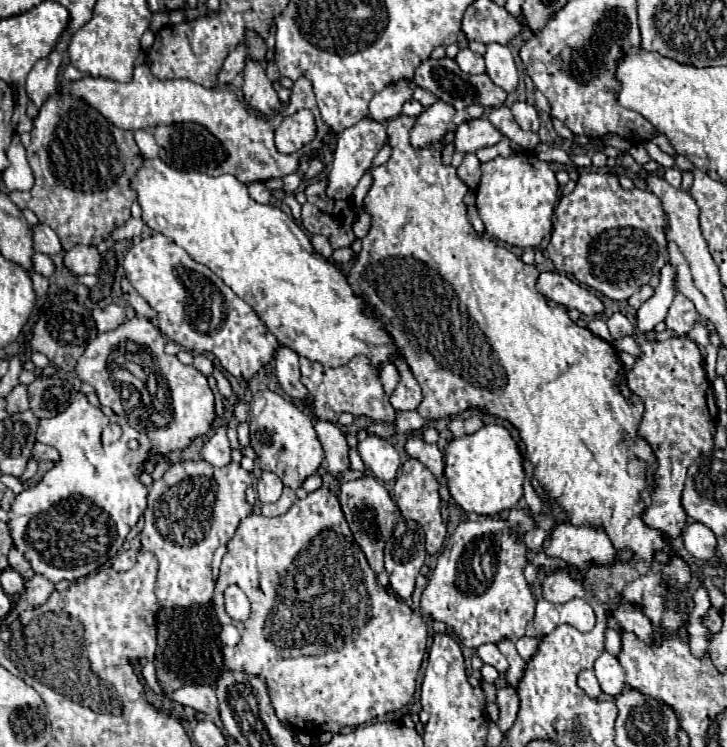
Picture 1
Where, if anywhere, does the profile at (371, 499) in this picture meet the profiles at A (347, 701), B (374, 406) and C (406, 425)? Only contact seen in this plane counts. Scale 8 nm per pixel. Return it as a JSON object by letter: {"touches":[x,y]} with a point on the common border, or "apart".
{"A":{"touches":[353,536]},"B":"apart","C":"apart"}

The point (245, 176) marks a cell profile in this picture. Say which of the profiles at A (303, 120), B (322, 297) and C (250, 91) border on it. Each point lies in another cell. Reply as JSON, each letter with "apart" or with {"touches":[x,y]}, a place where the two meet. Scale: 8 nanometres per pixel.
{"A":{"touches":[306,144]},"B":{"touches":[230,174]},"C":{"touches":[256,110]}}

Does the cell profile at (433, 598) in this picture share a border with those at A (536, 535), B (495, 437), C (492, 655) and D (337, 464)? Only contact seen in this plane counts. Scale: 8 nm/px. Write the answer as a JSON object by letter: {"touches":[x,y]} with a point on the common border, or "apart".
{"A":{"touches":[523,541]},"B":{"touches":[494,514]},"C":{"touches":[485,643]},"D":"apart"}

